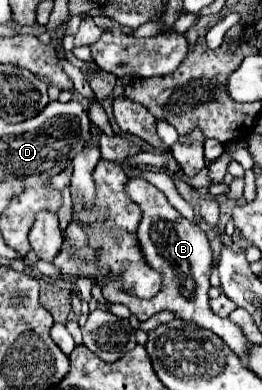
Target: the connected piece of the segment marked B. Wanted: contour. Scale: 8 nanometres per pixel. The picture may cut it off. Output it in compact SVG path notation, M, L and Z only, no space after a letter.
M145 178L129 180L125 190L131 196L131 200L137 202L141 206L141 210L143 210L143 218L141 218L141 224L139 224L139 230L137 230L139 244L141 244L145 260L157 272L163 274L163 288L161 288L161 292L155 298L141 300L141 298L135 298L133 294L125 294L121 290L121 282L119 280L107 280L101 286L103 296L109 302L125 304L141 322L151 318L153 314L157 314L161 310L169 310L177 318L187 320L187 300L189 300L189 296L193 300L193 298L203 298L209 292L209 272L211 272L211 262L213 262L209 238L205 236L203 230L199 230L197 224L185 220L169 204L165 194L161 190L157 190Z

